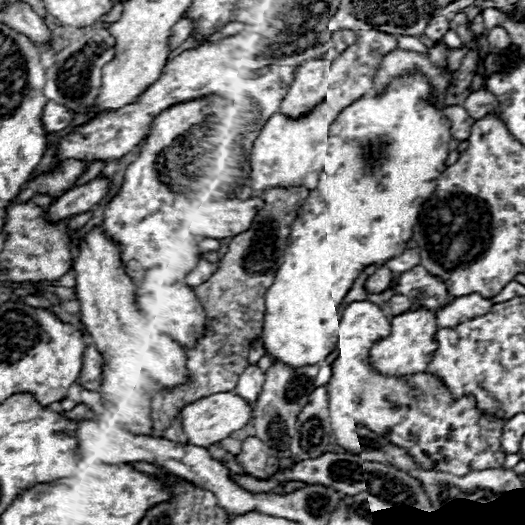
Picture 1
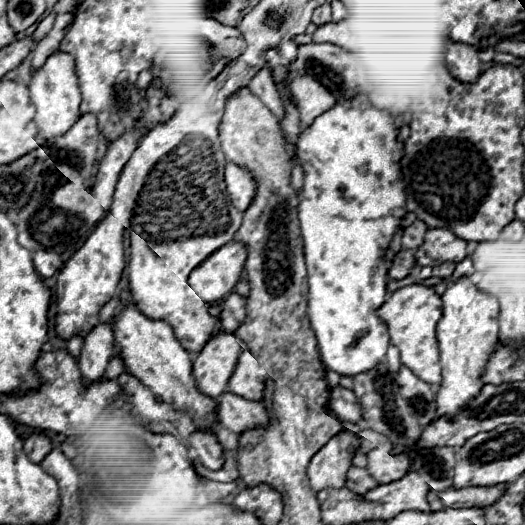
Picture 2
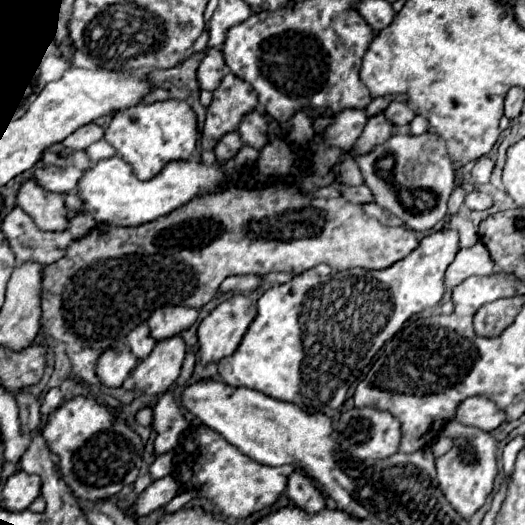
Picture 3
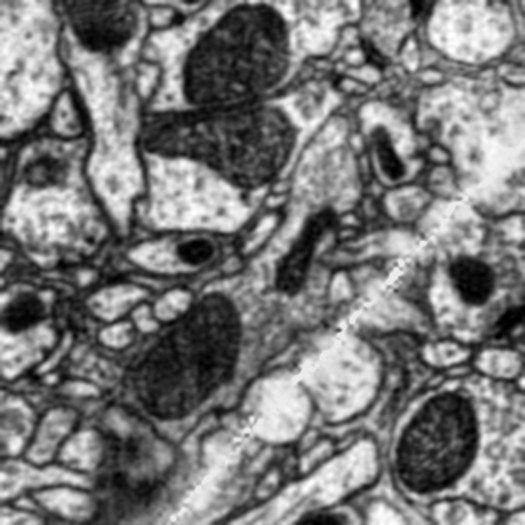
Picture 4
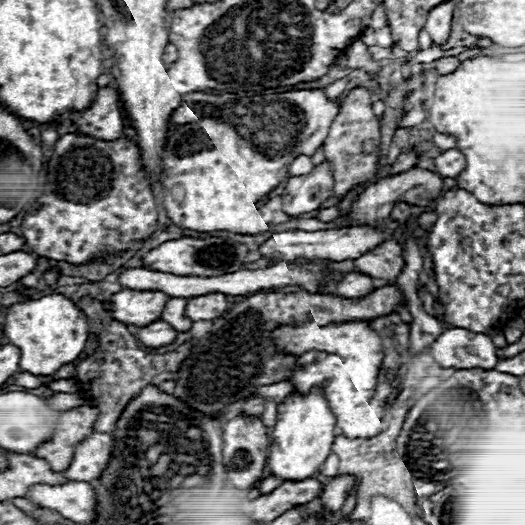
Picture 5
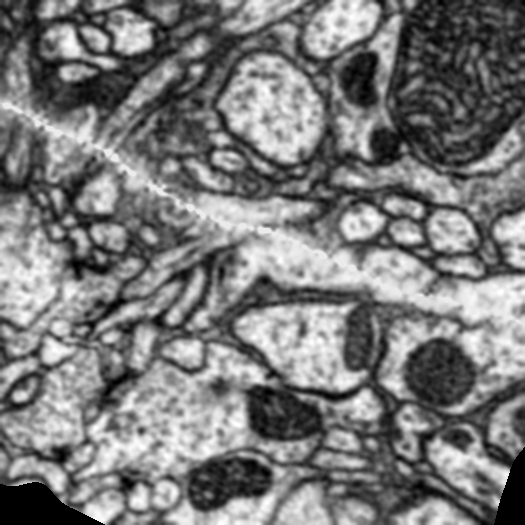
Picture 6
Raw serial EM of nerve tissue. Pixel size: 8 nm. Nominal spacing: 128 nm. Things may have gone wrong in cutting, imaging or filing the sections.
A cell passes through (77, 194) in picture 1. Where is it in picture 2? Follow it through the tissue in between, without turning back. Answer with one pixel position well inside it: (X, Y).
(98, 349)

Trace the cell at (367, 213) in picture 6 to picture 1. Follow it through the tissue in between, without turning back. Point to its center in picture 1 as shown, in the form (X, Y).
(177, 313)

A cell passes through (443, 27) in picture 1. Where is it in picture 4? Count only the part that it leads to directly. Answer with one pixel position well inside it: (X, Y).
(427, 77)

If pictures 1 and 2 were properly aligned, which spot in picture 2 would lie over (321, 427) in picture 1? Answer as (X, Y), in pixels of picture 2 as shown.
(421, 391)

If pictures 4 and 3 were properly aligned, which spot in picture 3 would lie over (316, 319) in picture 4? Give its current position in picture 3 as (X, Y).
(212, 191)

